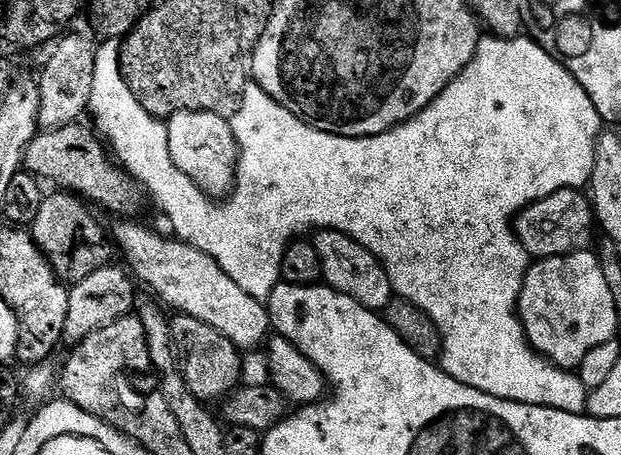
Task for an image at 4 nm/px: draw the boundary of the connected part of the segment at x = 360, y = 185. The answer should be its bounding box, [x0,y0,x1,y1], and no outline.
[90,35,601,413]

